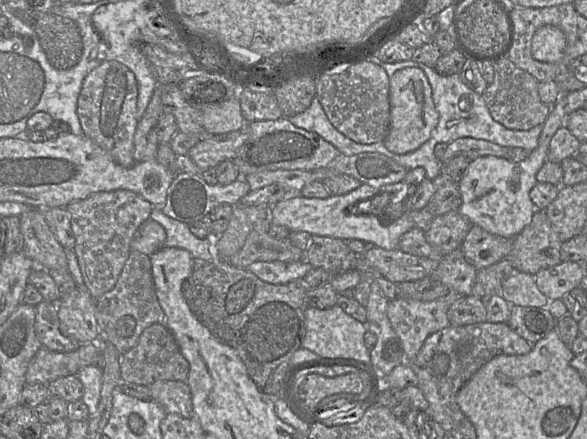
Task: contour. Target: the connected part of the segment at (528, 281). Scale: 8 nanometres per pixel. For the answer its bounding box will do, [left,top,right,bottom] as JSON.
[500,272,550,308]

